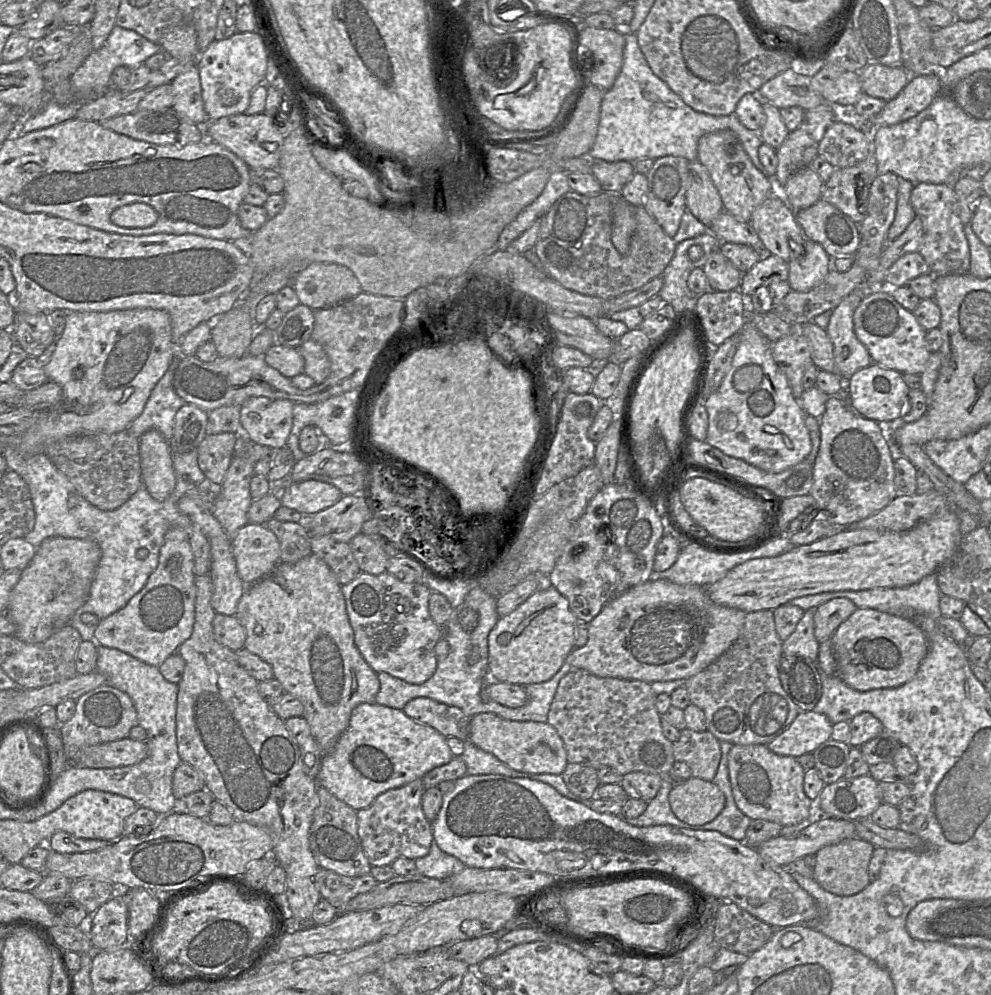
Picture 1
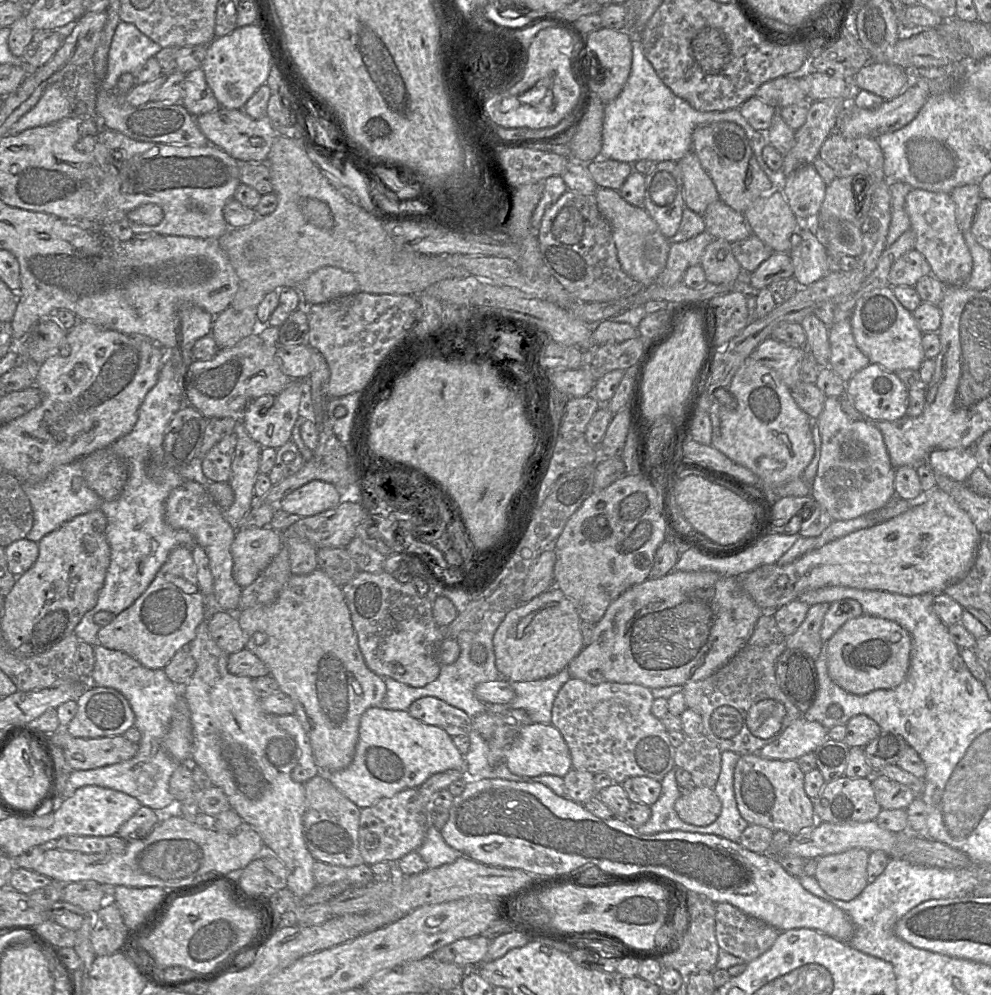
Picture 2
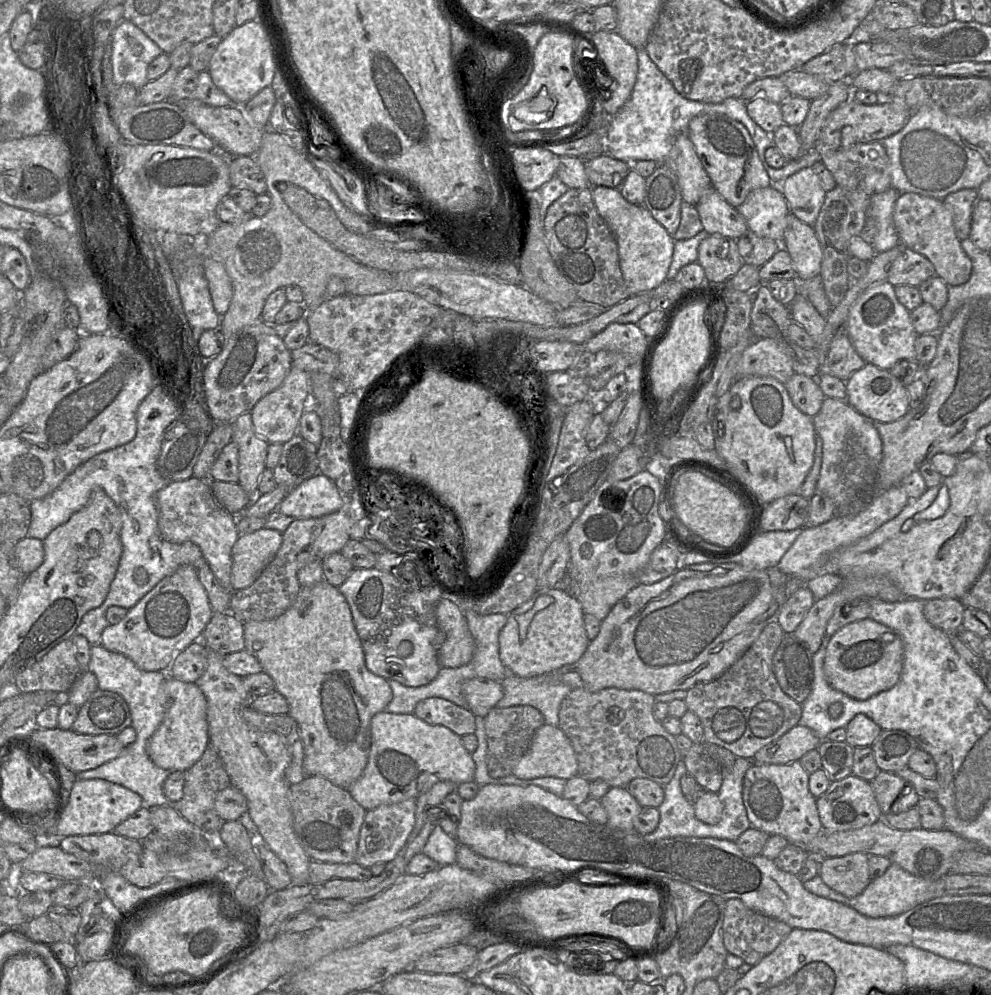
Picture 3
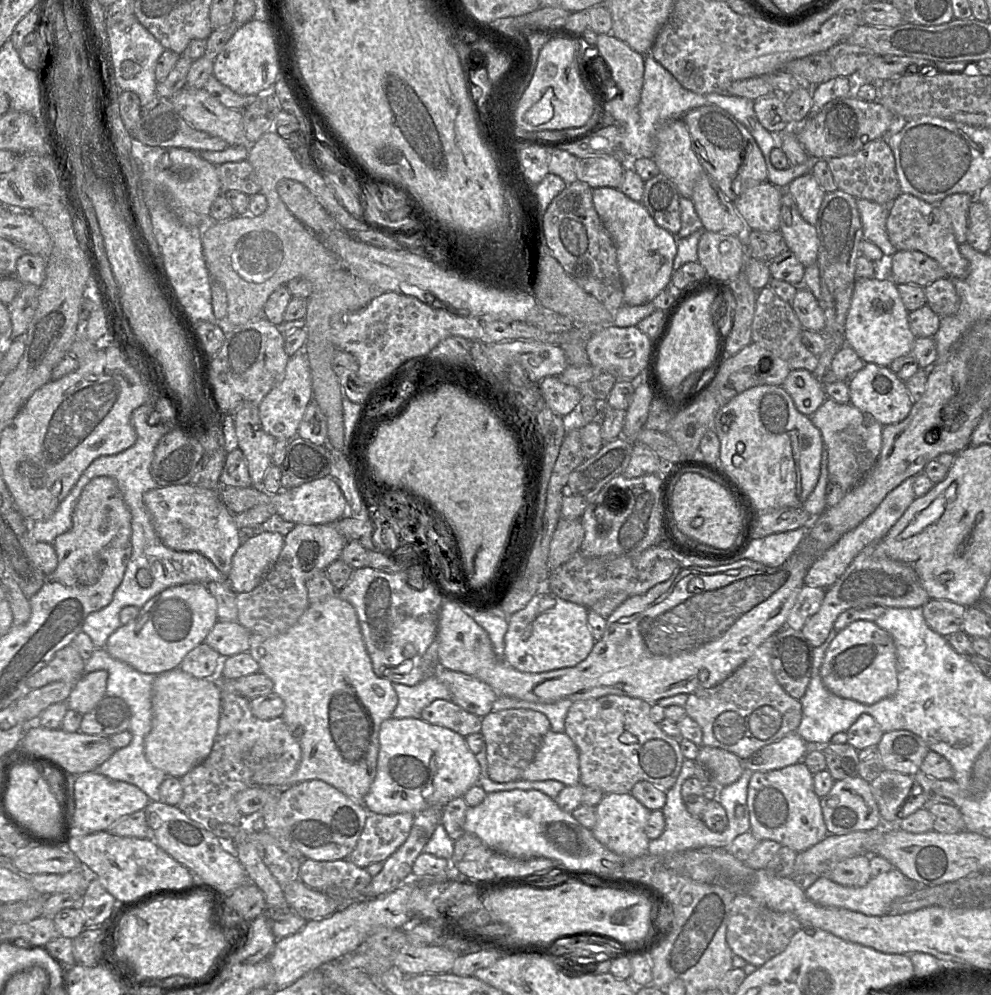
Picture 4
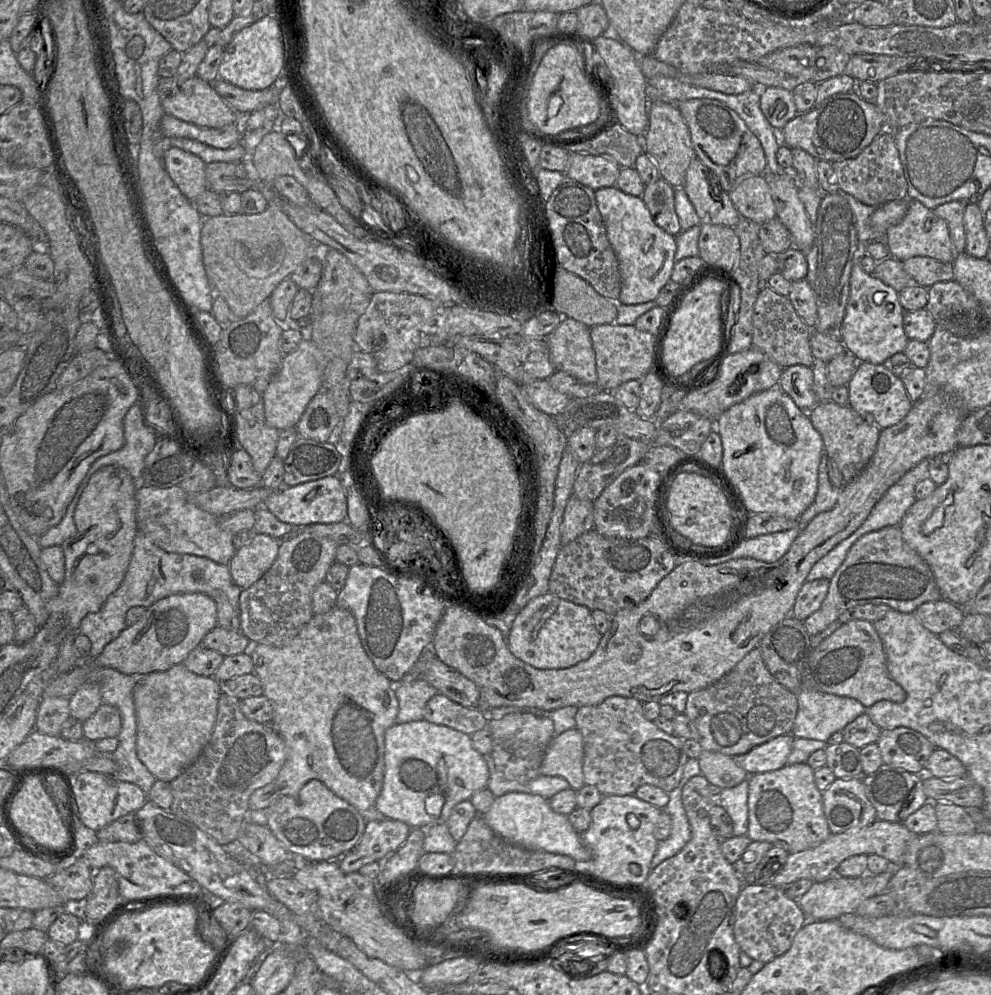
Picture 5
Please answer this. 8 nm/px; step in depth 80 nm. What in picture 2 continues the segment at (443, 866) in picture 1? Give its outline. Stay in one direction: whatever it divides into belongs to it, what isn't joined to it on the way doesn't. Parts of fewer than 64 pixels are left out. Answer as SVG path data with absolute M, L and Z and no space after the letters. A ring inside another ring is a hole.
M430 826L424 842L416 851L427 863L428 869L438 868L456 861L462 854L450 847L444 840L440 830Z

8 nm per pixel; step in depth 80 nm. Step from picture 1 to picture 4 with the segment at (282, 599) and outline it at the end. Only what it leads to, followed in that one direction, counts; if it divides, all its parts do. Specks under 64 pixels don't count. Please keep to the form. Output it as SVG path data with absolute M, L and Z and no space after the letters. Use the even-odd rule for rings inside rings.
M337 594L324 601L310 604L307 610L299 618L296 624L290 627L285 633L276 637L265 637L259 634L250 634L250 648L248 653L259 665L259 672L266 675L273 683L273 692L284 702L284 711L281 715L286 725L298 739L302 750L300 763L289 779L289 786L307 780L322 780L335 787L354 801L363 804L365 795L369 792L377 772L377 762L379 754L379 730L383 721L392 717L398 697L392 687L392 683L383 677L378 677L373 671L371 659L366 651L357 615L353 606L341 599Z

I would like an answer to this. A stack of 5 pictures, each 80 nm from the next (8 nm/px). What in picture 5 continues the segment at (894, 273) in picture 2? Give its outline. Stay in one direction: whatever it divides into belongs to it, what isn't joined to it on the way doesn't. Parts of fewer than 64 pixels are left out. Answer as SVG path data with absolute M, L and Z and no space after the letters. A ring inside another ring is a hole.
M916 256L902 261L905 271L920 286L929 288L938 282L954 280L953 263L946 263L934 258Z

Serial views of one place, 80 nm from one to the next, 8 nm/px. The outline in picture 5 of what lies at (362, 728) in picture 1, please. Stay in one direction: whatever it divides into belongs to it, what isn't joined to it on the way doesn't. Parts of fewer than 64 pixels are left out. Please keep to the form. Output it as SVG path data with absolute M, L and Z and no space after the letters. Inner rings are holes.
M425 719L403 724L395 723L385 731L385 773L376 808L386 818L400 820L410 827L428 828L446 824L455 805L486 788L489 770L483 757L472 745L470 735Z

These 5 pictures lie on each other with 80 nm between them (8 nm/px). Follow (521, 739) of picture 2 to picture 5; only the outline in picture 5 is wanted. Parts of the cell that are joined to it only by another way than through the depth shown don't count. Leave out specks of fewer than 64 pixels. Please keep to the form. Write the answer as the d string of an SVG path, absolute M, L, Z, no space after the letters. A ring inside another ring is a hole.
M574 727L554 736L549 743L540 774L565 779L570 788L578 791L584 783L583 776L583 738Z

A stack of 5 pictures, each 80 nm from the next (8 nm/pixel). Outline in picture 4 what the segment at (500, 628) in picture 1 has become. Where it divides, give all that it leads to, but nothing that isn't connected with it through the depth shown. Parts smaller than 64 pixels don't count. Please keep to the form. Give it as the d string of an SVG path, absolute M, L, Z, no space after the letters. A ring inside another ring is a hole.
M543 587L522 609L508 617L503 660L517 670L529 673L575 666L587 657L596 642L588 625L588 610Z

